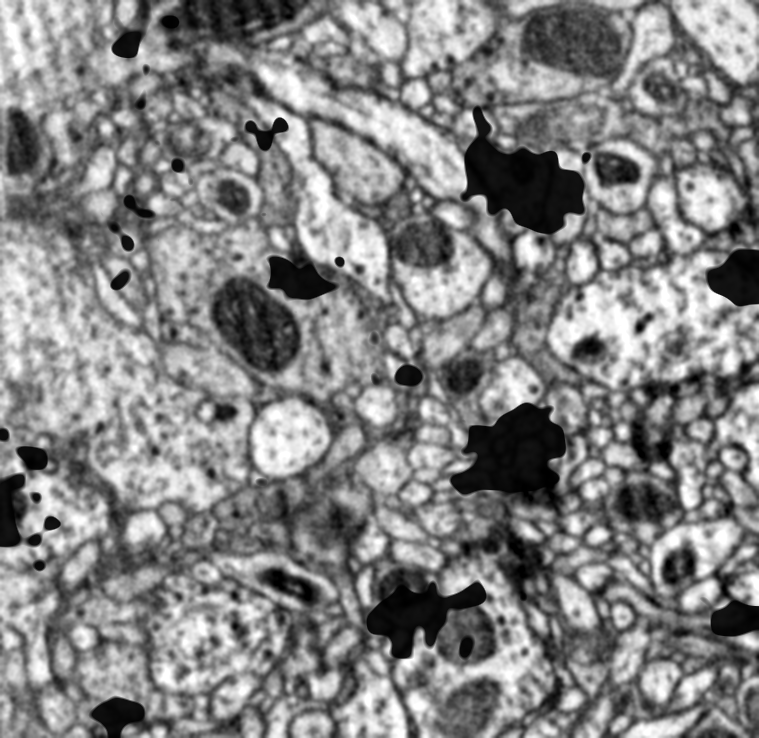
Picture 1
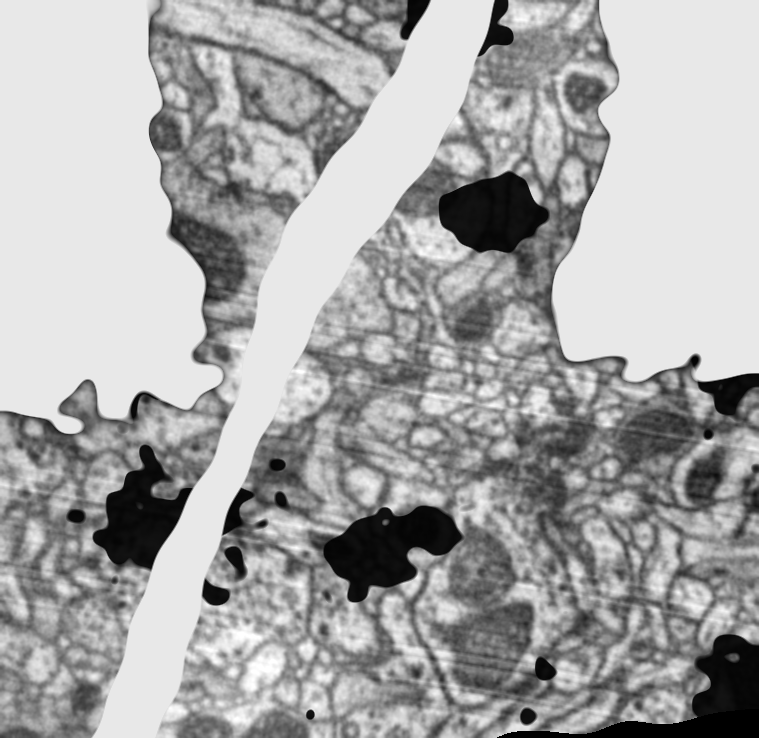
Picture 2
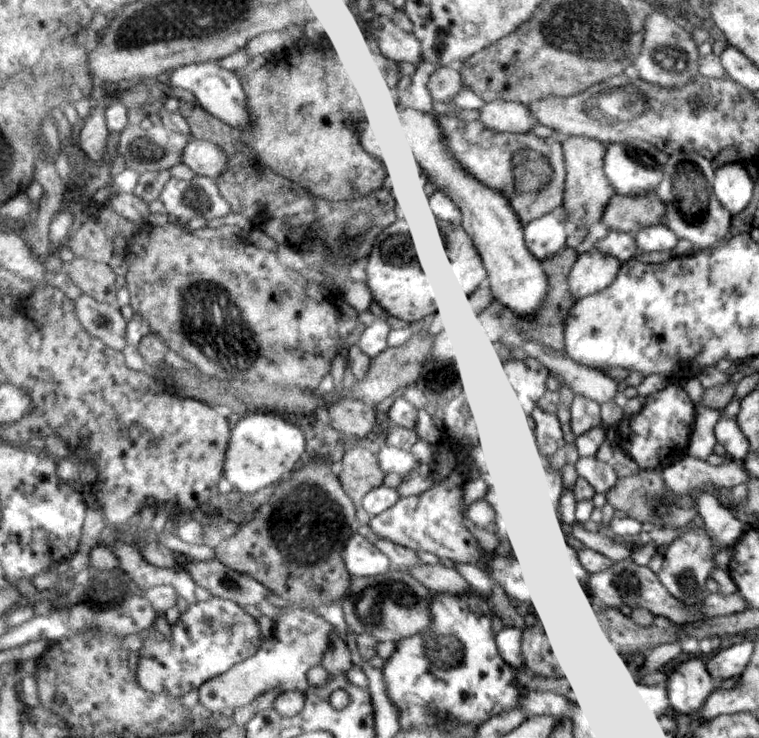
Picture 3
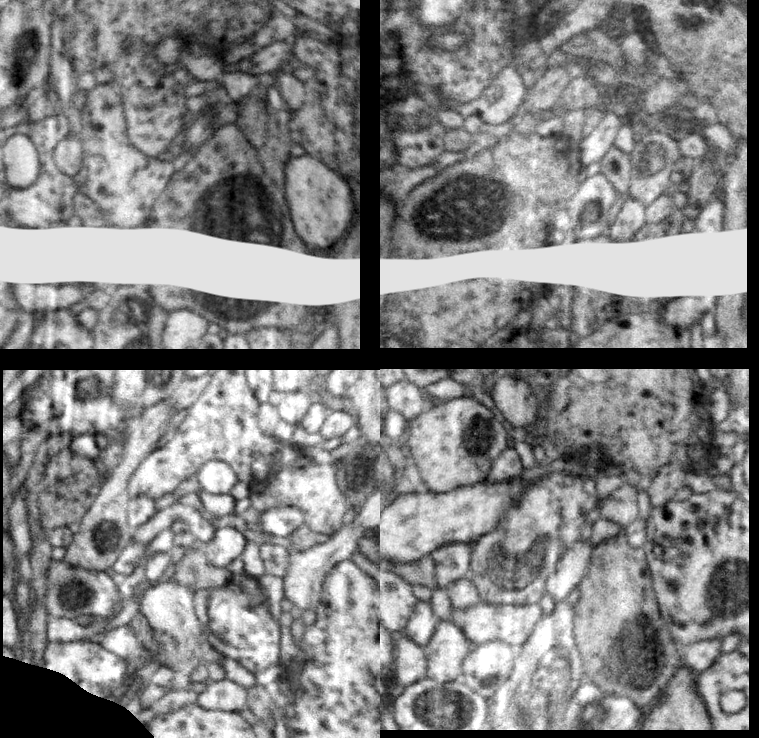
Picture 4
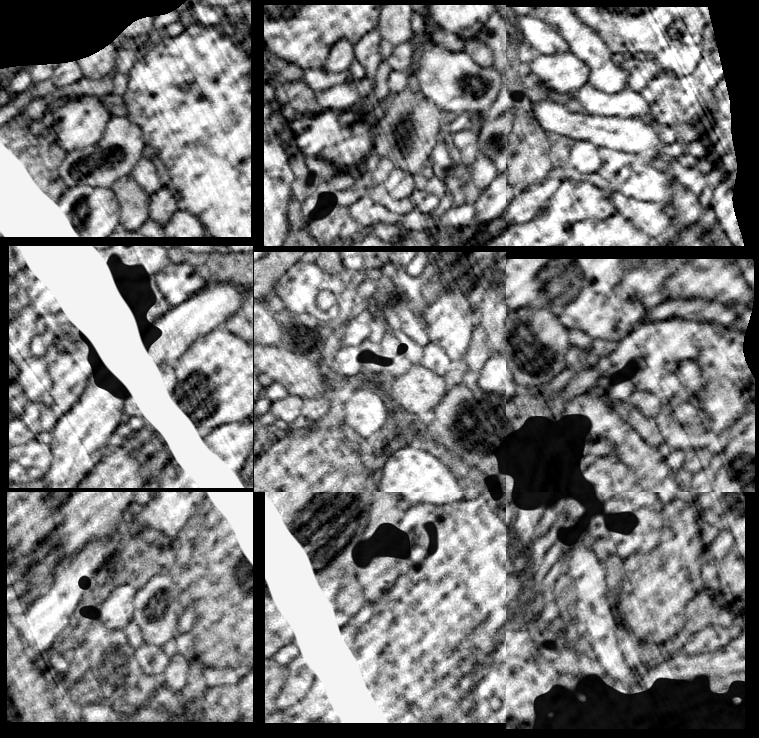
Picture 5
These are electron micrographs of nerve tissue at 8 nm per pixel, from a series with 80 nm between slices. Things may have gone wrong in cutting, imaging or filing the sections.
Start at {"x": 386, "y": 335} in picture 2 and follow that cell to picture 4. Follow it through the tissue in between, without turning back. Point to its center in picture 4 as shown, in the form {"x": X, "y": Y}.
{"x": 344, "y": 374}

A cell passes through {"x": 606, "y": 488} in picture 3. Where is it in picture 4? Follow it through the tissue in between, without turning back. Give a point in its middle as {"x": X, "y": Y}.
{"x": 227, "y": 543}

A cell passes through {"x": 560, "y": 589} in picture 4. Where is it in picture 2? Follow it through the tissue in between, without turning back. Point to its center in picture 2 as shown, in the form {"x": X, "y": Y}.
{"x": 389, "y": 37}

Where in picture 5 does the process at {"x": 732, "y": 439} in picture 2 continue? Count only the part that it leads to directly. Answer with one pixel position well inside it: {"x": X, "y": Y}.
{"x": 453, "y": 80}

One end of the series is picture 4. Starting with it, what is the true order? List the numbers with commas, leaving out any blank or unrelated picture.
4, 3, 5, 1, 2

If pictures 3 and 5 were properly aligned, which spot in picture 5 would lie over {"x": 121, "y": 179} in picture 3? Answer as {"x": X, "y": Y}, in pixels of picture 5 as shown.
{"x": 152, "y": 696}

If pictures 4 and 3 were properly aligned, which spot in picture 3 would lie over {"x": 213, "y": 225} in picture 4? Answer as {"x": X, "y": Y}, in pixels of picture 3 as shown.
{"x": 311, "y": 545}

